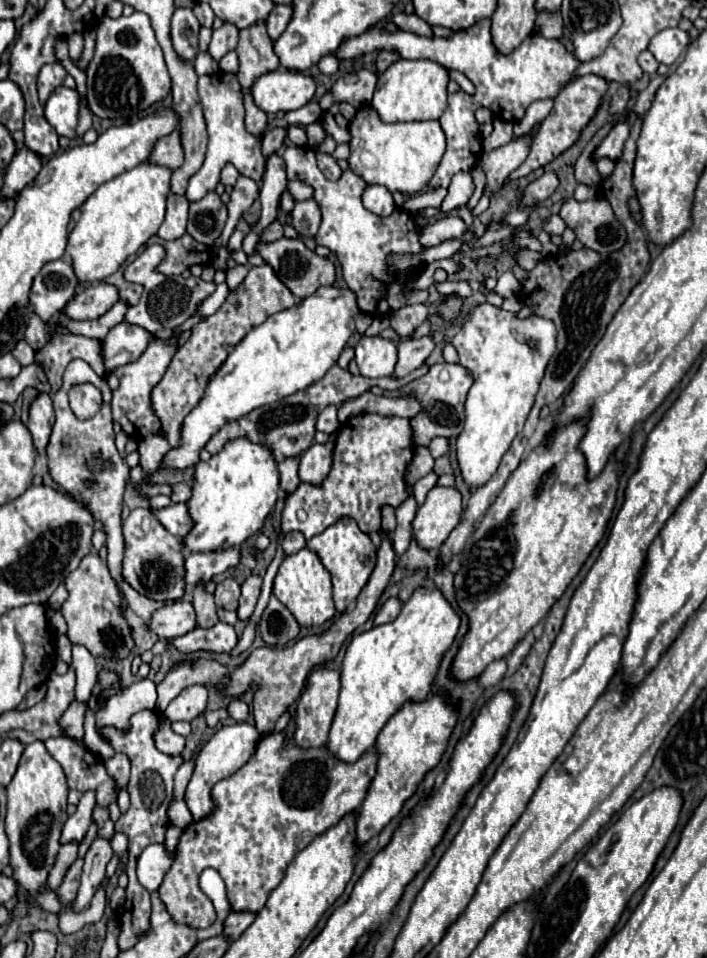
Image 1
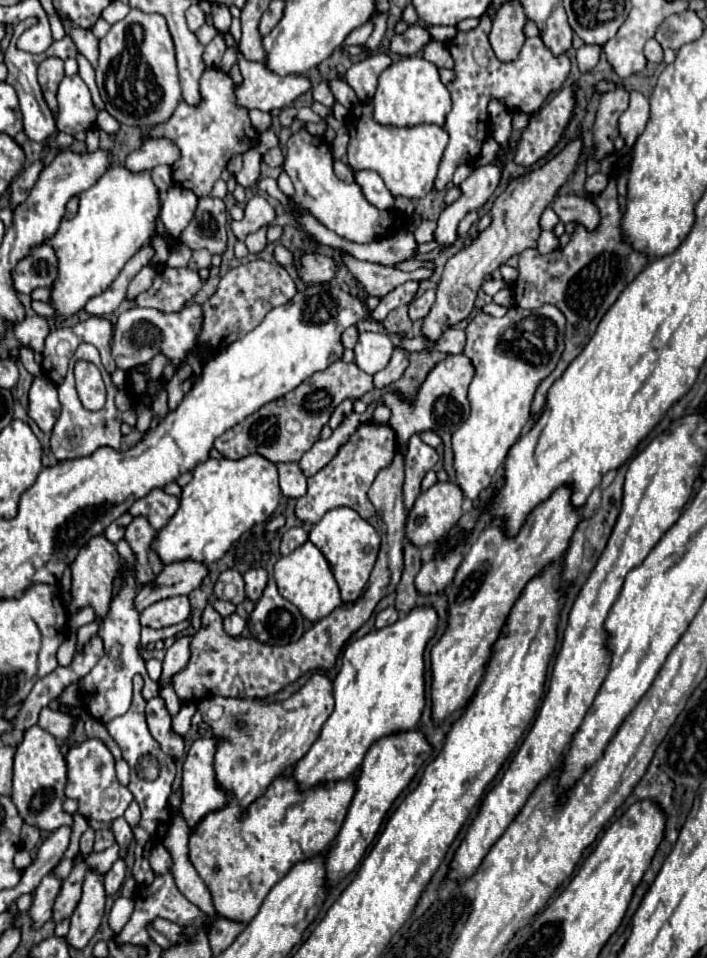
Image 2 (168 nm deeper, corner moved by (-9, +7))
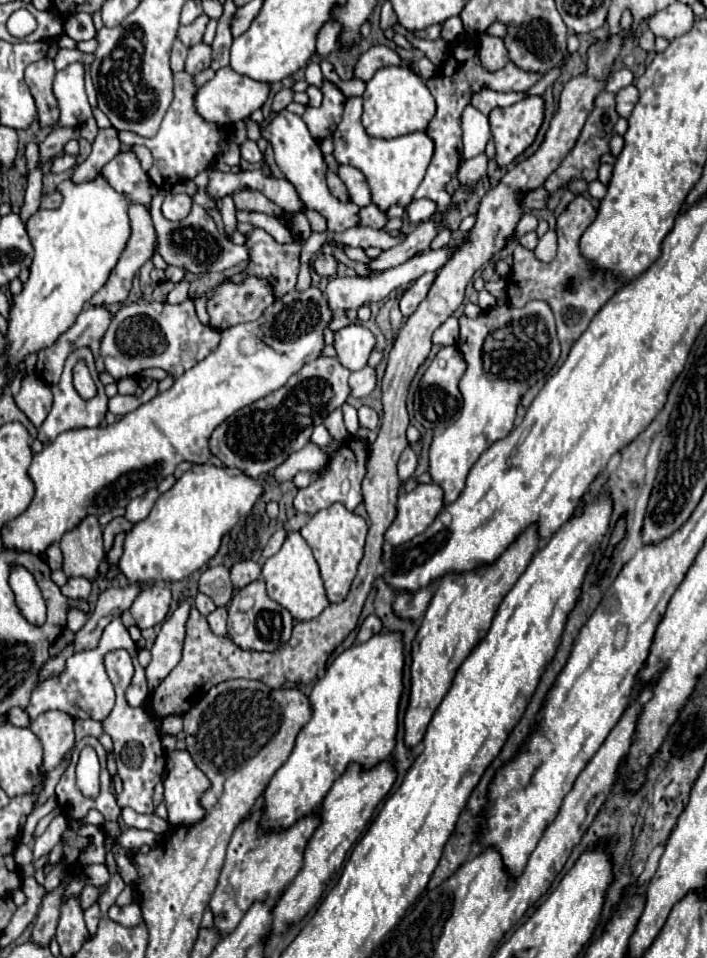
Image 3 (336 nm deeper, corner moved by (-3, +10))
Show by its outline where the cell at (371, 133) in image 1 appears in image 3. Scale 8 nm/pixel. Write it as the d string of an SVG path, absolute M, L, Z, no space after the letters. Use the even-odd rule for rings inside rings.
M349 97L345 103L343 119L333 133L333 137L335 137L333 155L335 155L337 163L353 165L359 171L363 171L363 175L367 177L367 183L371 187L373 203L379 209L387 211L391 205L407 207L413 201L413 193L417 191L417 187L421 185L421 181L427 173L427 165L431 163L435 145L433 145L431 137L427 137L425 131L407 133L407 135L401 135L395 139L371 137L361 123L361 113L363 113L363 99Z

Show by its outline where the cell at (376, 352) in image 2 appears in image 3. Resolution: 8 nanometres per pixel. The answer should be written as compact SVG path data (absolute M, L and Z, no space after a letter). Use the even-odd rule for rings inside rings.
M359 323L335 331L337 357L349 371L363 369L369 361L373 347L375 347L375 335Z

